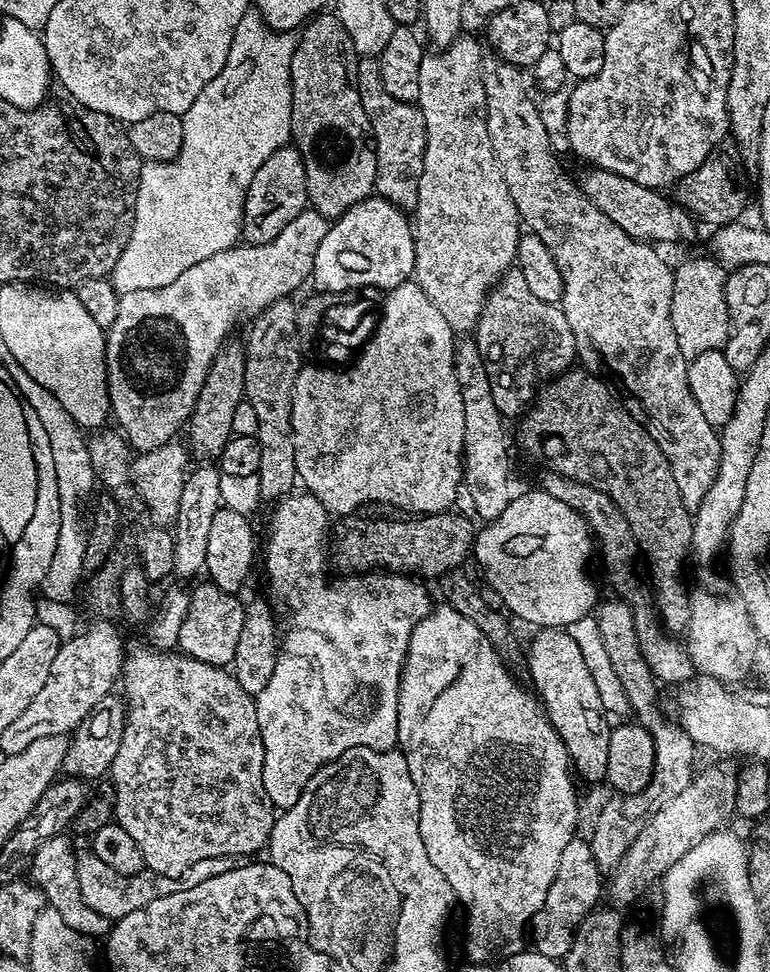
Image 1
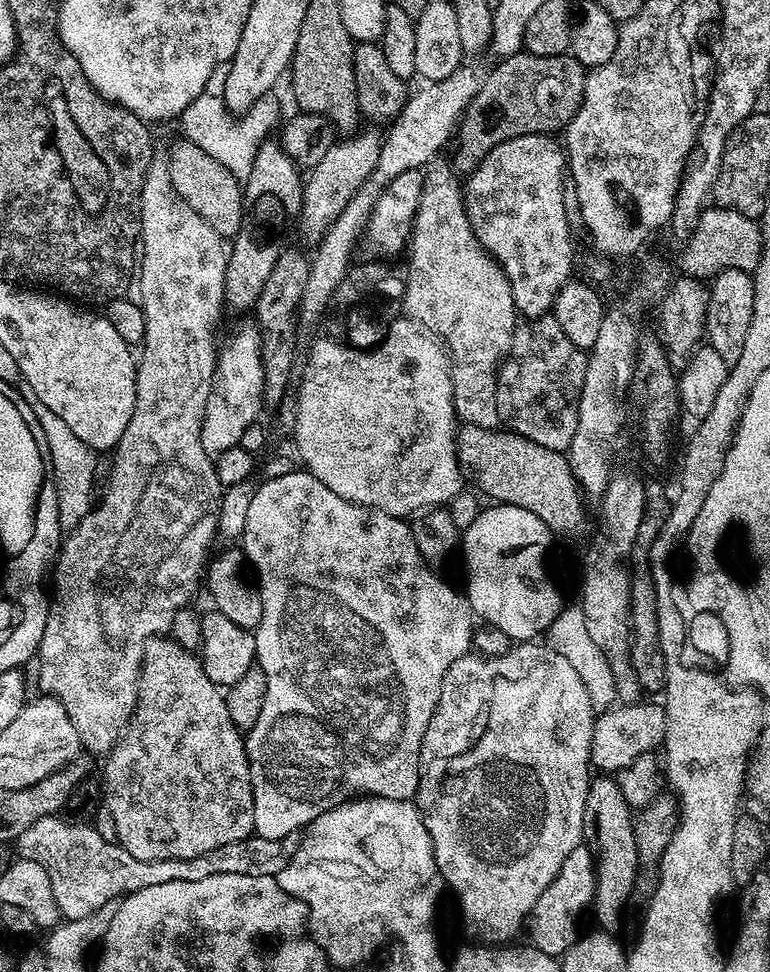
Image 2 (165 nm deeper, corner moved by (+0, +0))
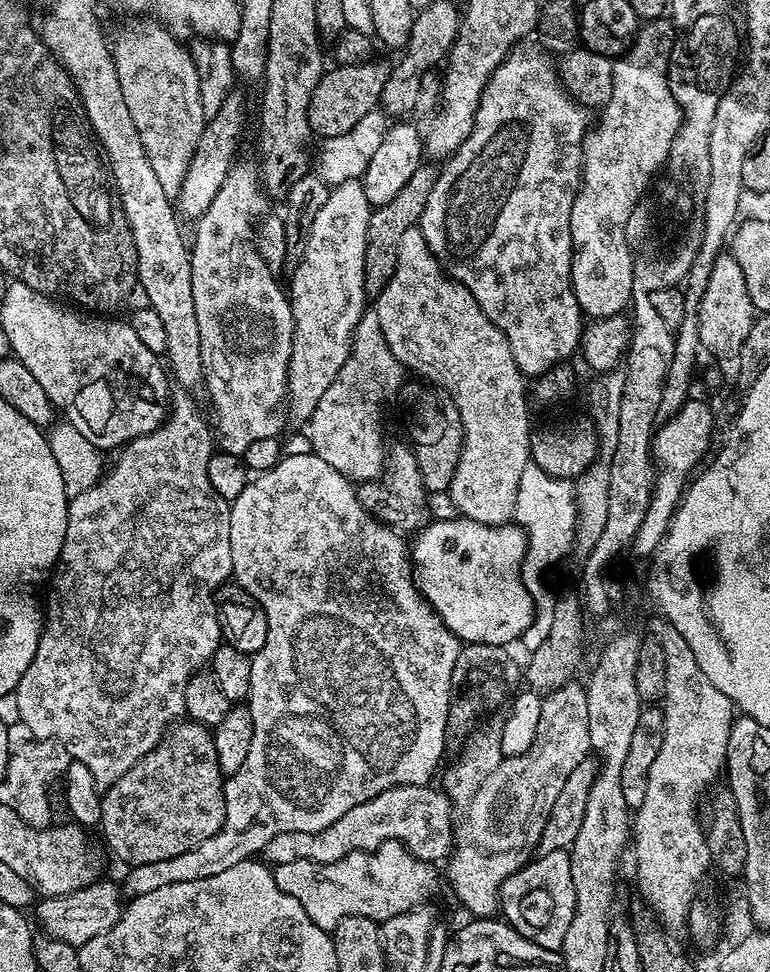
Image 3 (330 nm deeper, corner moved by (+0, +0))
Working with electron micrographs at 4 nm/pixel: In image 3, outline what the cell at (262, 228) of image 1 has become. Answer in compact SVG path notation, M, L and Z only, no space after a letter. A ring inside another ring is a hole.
M372 63L336 66L333 67L333 72L331 69L325 71L321 76L318 86L312 92L308 107L308 124L317 137L325 138L346 134L366 114L379 105L380 95L386 86L390 68L389 65Z

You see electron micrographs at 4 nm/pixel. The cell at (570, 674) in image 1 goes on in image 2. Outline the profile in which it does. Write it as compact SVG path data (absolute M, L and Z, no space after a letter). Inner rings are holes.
M608 774L593 775L586 794L583 835L596 857L596 896L592 899L591 911L594 916L596 912L600 923L597 925L612 934L619 933L620 919L636 888L636 872L640 868L633 823L634 809L626 802L616 779Z

